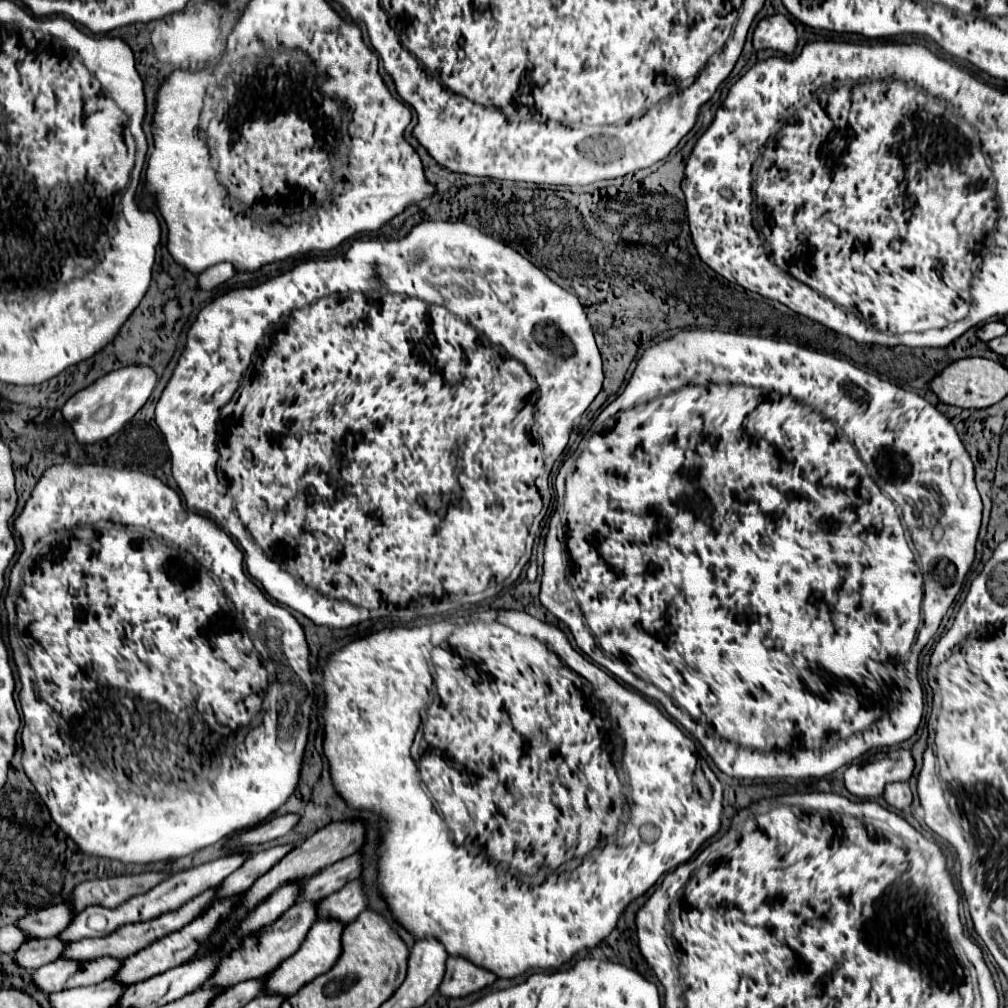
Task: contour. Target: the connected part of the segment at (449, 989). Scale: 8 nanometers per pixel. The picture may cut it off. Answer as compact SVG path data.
M453 956L445 964L445 976L439 986L439 994L447 998L463 998L493 984L495 980L495 974L471 964L465 958Z

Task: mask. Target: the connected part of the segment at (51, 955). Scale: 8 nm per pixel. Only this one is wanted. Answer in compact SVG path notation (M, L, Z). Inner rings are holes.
M47 938L47 940L27 940L15 954L13 962L23 968L25 972L37 970L43 964L49 964L57 960L63 952L65 944L59 938Z

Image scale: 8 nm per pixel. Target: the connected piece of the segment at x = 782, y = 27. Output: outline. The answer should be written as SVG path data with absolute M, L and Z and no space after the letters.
M781 14L771 18L763 18L753 32L753 48L755 50L777 50L781 54L793 54L797 48L797 32L795 26Z

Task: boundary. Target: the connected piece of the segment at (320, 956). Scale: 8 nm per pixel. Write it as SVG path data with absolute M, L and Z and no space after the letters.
M317 920L309 928L301 948L293 956L283 960L273 972L269 972L265 976L265 994L271 994L271 996L273 994L277 994L277 996L291 996L301 986L305 986L309 980L325 974L337 962L337 958L341 954L341 932L343 932L343 926L337 920Z

